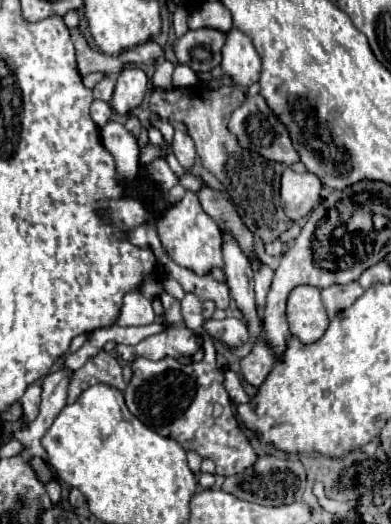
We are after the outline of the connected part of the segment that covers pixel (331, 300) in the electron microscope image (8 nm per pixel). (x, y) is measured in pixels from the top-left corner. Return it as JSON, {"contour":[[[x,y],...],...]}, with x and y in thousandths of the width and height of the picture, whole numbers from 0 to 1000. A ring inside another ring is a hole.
{"contour":[[[900,536],[890,544],[844,544],[844,548],[824,552],[824,578],[834,586],[839,605],[849,609],[864,594],[895,586],[926,559],[931,555],[916,544],[916,536]]]}

